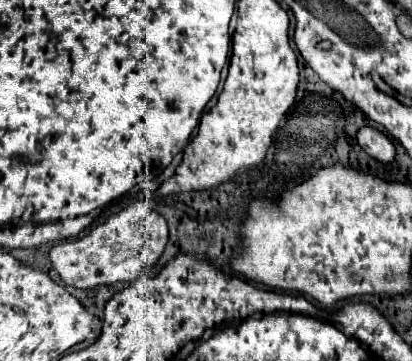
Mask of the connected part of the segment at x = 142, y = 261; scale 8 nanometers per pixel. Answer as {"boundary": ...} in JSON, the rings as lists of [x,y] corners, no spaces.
{"boundary":[[[148,199],[134,200],[90,233],[66,243],[56,243],[50,249],[50,261],[60,279],[78,289],[136,281],[144,269],[152,267],[160,259],[168,243],[166,219],[153,205]]]}

